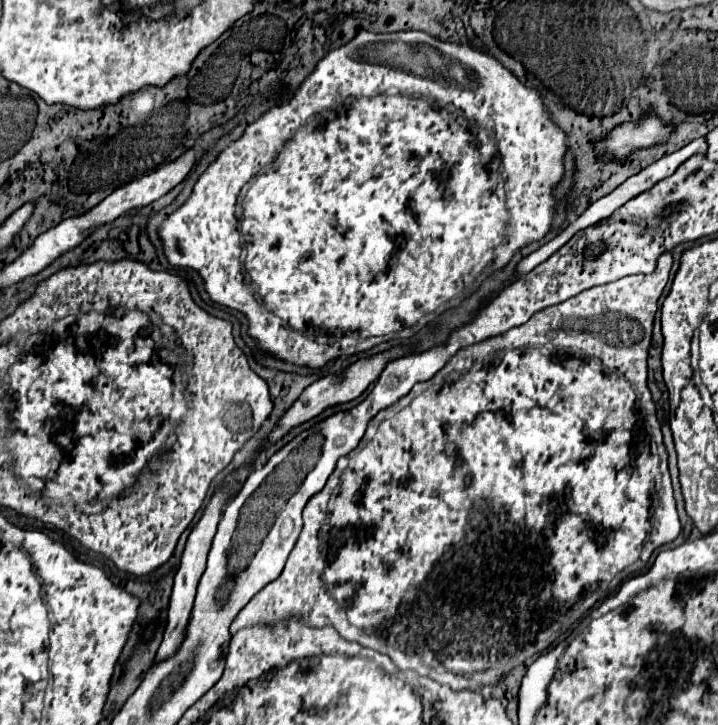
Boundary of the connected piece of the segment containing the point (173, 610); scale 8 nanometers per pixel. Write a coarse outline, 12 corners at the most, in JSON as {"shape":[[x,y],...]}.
{"shape":[[257,456],[233,470],[193,526],[169,602],[157,658],[181,640],[225,506],[255,470]]}

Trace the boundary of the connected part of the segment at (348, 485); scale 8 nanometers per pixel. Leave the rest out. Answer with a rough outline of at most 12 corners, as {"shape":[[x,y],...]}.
{"shape":[[671,254],[379,411],[231,632],[485,698],[681,522]]}

